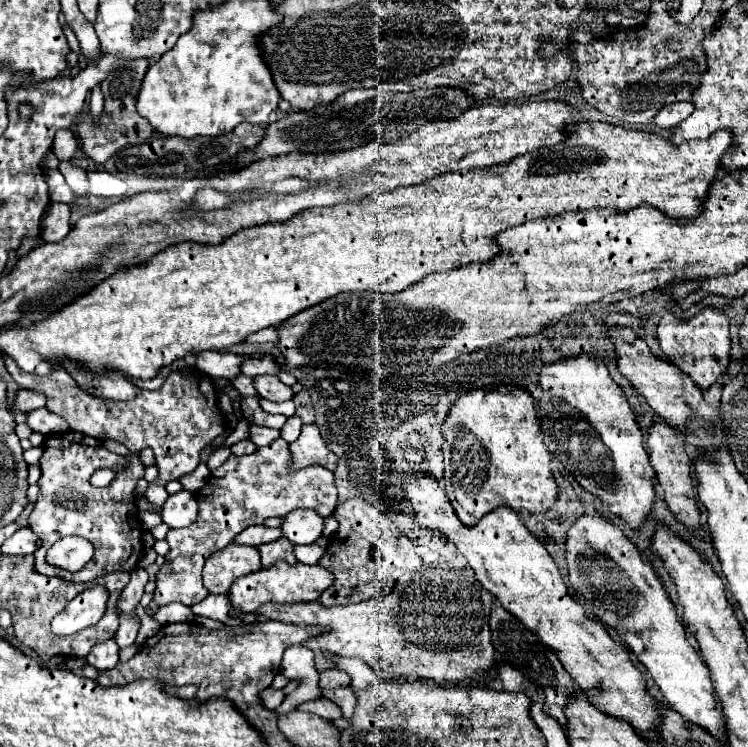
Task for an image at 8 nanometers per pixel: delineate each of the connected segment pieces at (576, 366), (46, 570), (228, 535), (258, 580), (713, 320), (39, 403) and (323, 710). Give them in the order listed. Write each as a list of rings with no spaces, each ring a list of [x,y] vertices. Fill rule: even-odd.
[[[588,354],[544,364],[540,370],[540,388],[544,394],[538,402],[538,420],[542,434],[546,436],[548,450],[564,464],[566,472],[572,474],[584,490],[608,504],[610,512],[620,516],[630,528],[638,530],[648,518],[656,498],[656,472],[644,450],[644,436],[636,422],[636,412],[630,408],[622,388],[610,378],[606,364]]]
[[[66,432],[46,436],[44,440],[44,458],[42,464],[42,478],[40,478],[40,496],[30,514],[28,526],[38,536],[38,550],[36,550],[36,572],[44,576],[56,576],[62,580],[70,580],[76,584],[90,582],[96,576],[104,576],[106,572],[126,570],[132,572],[144,550],[142,544],[142,528],[138,520],[136,508],[136,482],[144,476],[144,464],[136,456],[118,456],[102,446],[104,442],[98,438],[90,438],[80,432]],[[98,468],[110,468],[116,472],[116,478],[106,488],[94,488],[90,484],[90,476]],[[76,534],[86,536],[94,546],[92,560],[76,574],[66,572],[62,568],[46,564],[46,550],[60,540],[62,536]]]
[[[276,440],[248,456],[230,454],[222,466],[210,472],[206,484],[194,492],[198,502],[198,518],[190,526],[170,528],[166,534],[170,552],[166,554],[166,562],[156,576],[154,602],[158,606],[170,602],[192,606],[202,602],[208,596],[208,590],[202,584],[202,568],[206,558],[212,552],[232,544],[236,534],[248,526],[264,524],[266,518],[284,516],[296,508],[316,508],[316,512],[322,516],[330,516],[334,512],[338,500],[334,474],[320,466],[292,472],[292,468],[288,468],[288,460],[288,442]]]
[[[278,560],[270,568],[262,568],[260,572],[250,572],[248,576],[238,578],[230,588],[232,608],[244,614],[256,614],[256,610],[264,602],[314,602],[320,594],[334,582],[334,574],[322,566],[308,566],[308,564],[288,564],[286,560]]]
[[[704,308],[698,316],[694,316],[688,322],[678,320],[672,312],[668,312],[662,316],[658,324],[658,338],[664,356],[704,390],[716,384],[718,378],[728,372],[730,332],[728,332],[728,318],[722,310]]]
[[[20,390],[16,396],[16,410],[20,412],[30,412],[36,408],[46,406],[46,396],[42,392],[32,392],[32,390]]]
[[[324,697],[302,703],[302,706],[298,706],[298,710],[318,714],[318,716],[322,716],[322,718],[330,718],[330,720],[338,720],[338,718],[342,716],[340,706],[336,706],[332,700],[328,700],[328,698]]]

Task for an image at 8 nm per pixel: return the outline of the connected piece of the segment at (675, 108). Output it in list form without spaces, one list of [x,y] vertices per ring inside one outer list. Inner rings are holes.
[[[674,102],[664,106],[656,118],[654,124],[658,128],[674,128],[676,124],[680,124],[682,120],[686,120],[692,114],[692,102]]]

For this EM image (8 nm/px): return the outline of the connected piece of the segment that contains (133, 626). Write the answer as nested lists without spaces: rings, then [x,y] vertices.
[[[122,616],[122,618],[120,618],[120,628],[118,628],[114,640],[118,642],[120,648],[126,648],[126,646],[134,644],[138,630],[140,630],[140,620],[132,620],[132,618]]]

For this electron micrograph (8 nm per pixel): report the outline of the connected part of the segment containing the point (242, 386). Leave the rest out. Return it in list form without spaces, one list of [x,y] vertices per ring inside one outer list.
[[[240,374],[238,378],[234,378],[234,380],[232,380],[232,386],[234,386],[240,394],[246,394],[246,396],[254,396],[254,394],[256,394],[256,388],[254,388],[254,378],[252,378],[252,376]]]

